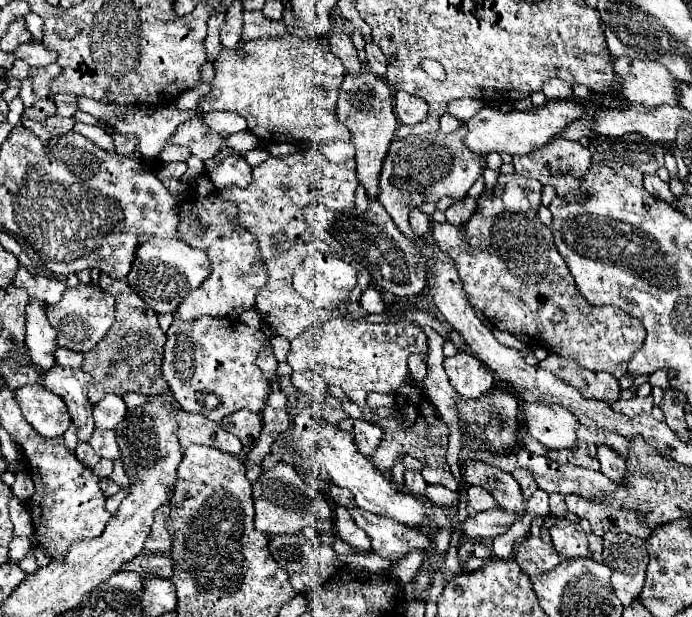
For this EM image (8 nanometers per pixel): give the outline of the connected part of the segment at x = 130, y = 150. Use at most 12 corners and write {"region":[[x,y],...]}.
{"region":[[114,134],[116,152],[122,156],[136,152],[136,142]]}

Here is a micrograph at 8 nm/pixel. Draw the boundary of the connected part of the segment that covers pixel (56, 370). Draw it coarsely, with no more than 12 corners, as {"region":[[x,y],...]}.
{"region":[[52,366],[42,386],[64,398],[78,440],[94,432],[88,402],[90,376],[80,368]]}

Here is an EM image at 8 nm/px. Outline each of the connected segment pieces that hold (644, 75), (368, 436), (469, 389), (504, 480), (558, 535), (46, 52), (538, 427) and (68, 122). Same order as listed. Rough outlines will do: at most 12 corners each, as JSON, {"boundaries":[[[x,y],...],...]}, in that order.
{"boundaries":[[[614,60],[622,94],[646,108],[672,106],[676,78],[660,62]],[[346,418],[342,430],[353,436],[358,452],[370,458],[382,430],[366,420]],[[464,350],[446,358],[450,384],[478,398],[494,384],[484,362]],[[466,462],[464,480],[486,488],[502,510],[526,514],[522,488],[510,472]],[[558,518],[548,528],[558,554],[592,556],[578,522]],[[38,40],[20,44],[14,54],[34,68],[56,62],[52,52]],[[524,402],[528,432],[550,450],[576,446],[564,408]],[[22,116],[22,124],[36,136],[54,138],[74,128],[72,118],[50,116],[32,122]]]}

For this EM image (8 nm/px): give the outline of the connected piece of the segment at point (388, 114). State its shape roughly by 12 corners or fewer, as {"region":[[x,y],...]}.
{"region":[[346,74],[336,116],[374,198],[398,128],[386,78]]}

